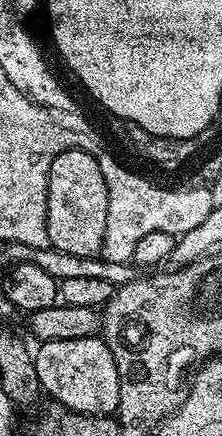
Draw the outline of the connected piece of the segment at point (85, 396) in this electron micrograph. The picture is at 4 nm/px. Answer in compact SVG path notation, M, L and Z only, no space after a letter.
M101 336L84 339L43 341L33 354L38 388L51 397L55 406L83 413L85 417L117 414L120 403L120 379L112 351Z

